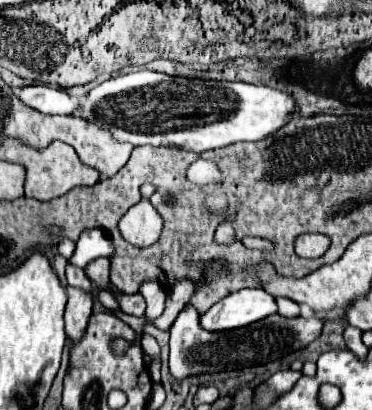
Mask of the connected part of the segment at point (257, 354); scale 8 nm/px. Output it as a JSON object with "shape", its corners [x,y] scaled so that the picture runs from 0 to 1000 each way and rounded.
{"shape":[[[497,746],[470,790],[460,795],[460,863],[454,863],[454,902],[460,917],[487,932],[513,917],[540,912],[578,912],[605,907],[621,898],[664,898],[691,888],[718,888],[750,873],[766,873],[772,863],[820,849],[836,839],[868,800],[868,780],[858,776],[761,776],[750,766],[734,766],[723,776],[707,776],[702,785],[680,785],[680,795],[659,795],[648,805],[610,805],[610,810],[556,810],[535,790],[535,766],[519,756],[519,746]]]}

